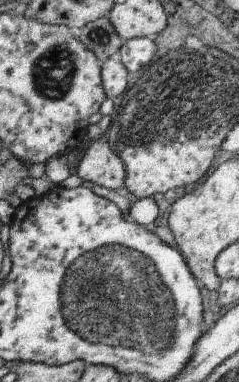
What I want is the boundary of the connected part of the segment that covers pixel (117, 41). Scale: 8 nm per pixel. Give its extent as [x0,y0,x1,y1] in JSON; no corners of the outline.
[77,17,126,63]

